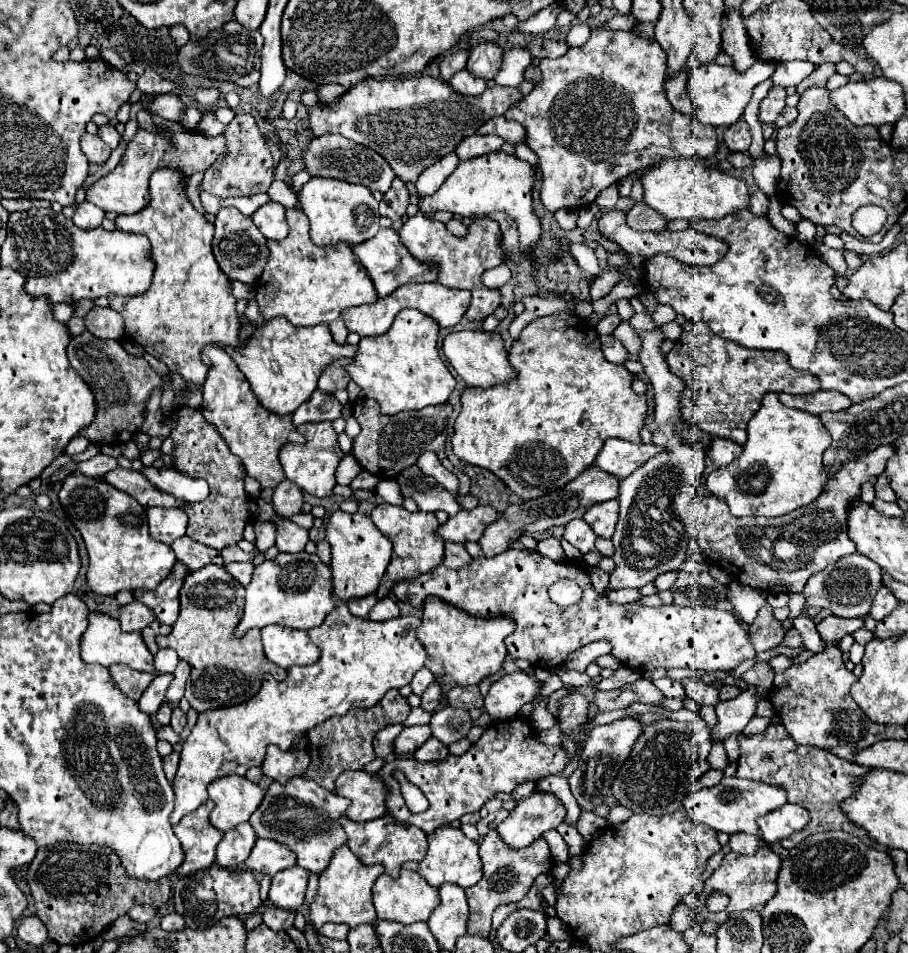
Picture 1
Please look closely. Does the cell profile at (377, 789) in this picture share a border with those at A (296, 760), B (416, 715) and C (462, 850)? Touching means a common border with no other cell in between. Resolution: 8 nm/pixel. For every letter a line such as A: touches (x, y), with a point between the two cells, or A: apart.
A: apart
B: apart
C: apart

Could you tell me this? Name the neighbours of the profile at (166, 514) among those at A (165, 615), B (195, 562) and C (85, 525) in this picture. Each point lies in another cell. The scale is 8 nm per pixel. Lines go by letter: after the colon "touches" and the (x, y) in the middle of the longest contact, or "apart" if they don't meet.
A: apart
B: touches (177, 539)
C: touches (150, 532)

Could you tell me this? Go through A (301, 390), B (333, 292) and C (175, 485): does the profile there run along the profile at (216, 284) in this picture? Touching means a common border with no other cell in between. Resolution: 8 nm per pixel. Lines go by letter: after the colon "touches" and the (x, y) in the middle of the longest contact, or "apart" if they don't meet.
A: touches (235, 346)
B: apart
C: apart

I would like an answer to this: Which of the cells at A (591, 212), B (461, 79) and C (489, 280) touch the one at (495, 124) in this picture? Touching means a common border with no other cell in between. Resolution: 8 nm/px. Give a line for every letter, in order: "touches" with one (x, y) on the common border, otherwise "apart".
A: apart
B: apart
C: apart

